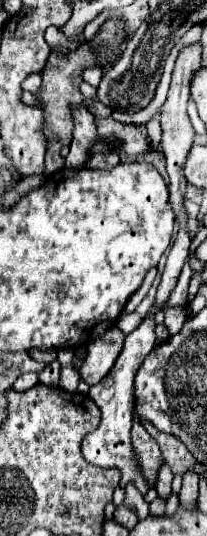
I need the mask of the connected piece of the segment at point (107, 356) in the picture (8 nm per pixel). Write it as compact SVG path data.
M111 327L101 339L87 345L87 357L83 361L83 367L79 369L87 385L99 383L109 373L109 369L113 367L115 359L121 353L123 339L125 339L125 333L117 327Z

